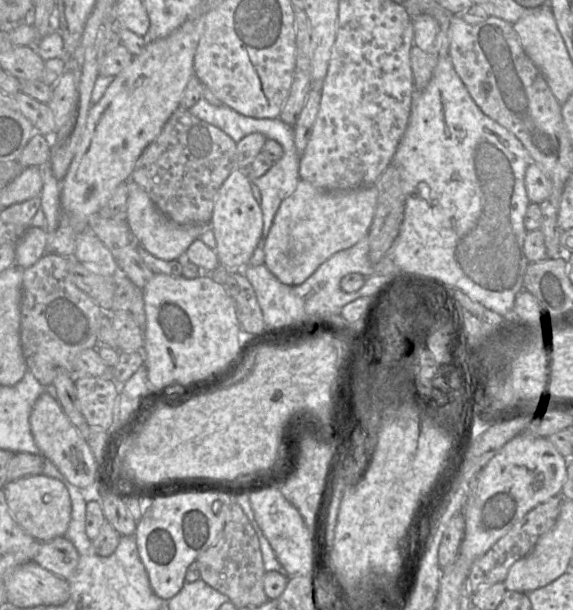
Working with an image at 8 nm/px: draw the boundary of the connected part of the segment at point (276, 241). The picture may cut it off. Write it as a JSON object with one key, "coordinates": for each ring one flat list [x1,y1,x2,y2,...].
{"coordinates":[[300,179,295,191,284,199,275,215,265,245,265,266,283,284,297,286,304,283,335,253,348,249,365,236,376,211,378,191,375,185,353,190,324,190]]}

